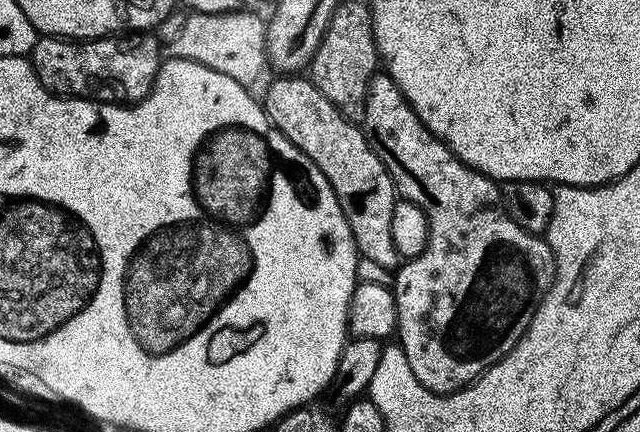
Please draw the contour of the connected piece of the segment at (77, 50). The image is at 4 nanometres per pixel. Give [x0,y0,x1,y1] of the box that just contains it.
[30,31,162,105]

